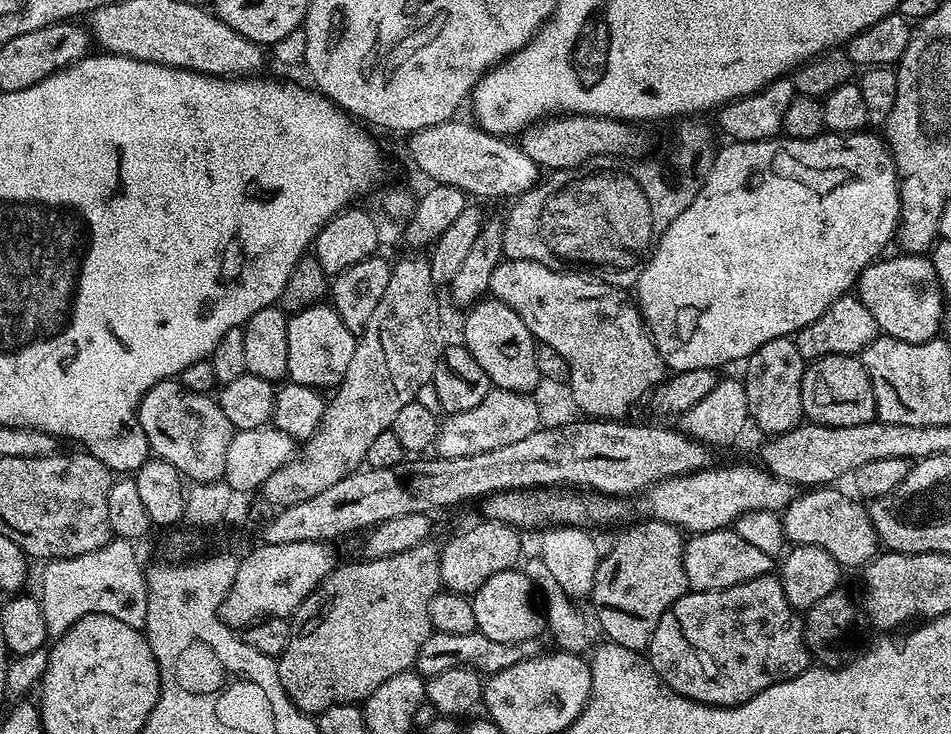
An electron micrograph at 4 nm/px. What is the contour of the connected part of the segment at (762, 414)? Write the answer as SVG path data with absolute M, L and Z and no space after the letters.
M779 336L765 344L749 356L743 365L744 389L748 414L753 425L757 424L764 434L779 434L797 428L805 419L802 410L802 378L806 361L798 354L795 339Z

